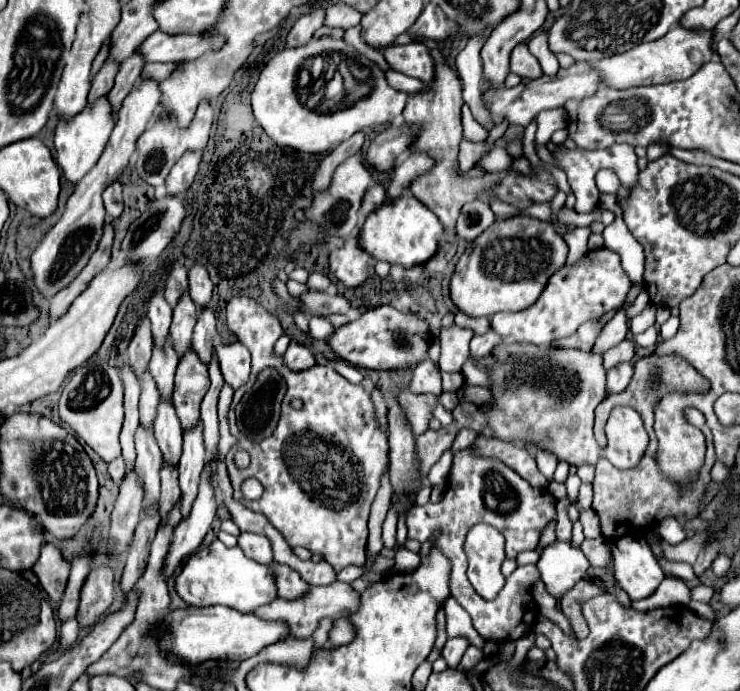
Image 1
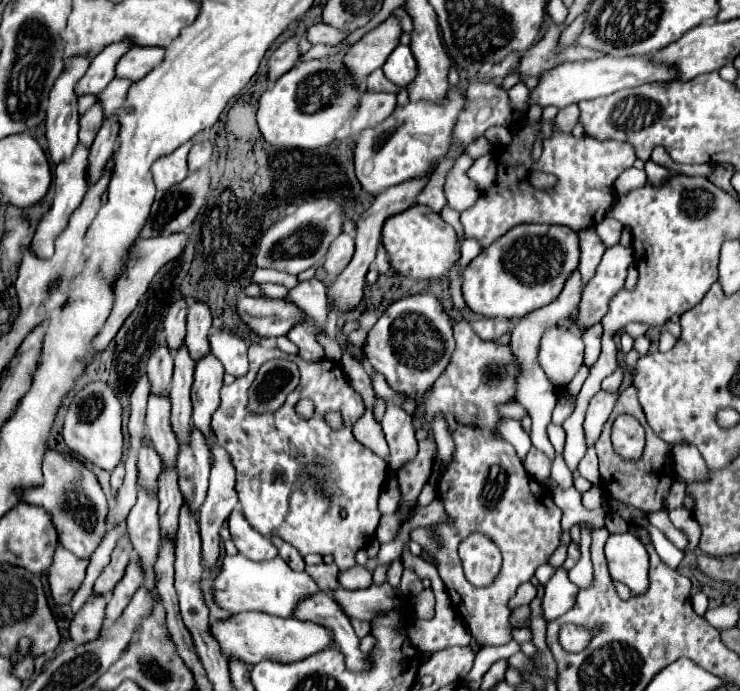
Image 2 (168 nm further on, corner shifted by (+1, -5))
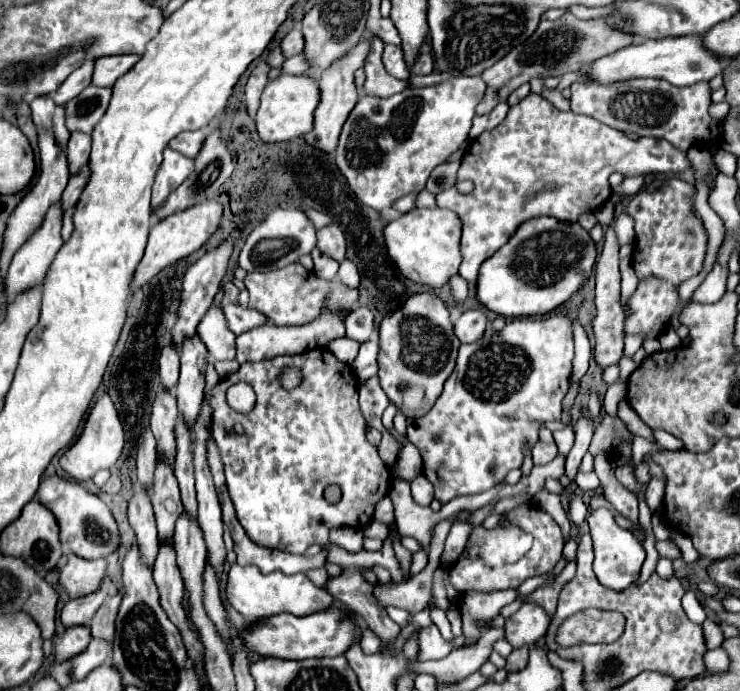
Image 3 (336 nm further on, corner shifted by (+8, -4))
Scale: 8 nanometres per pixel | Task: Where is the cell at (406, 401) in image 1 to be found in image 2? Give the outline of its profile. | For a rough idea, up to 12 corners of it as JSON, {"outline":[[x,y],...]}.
{"outline":[[389,404],[383,432],[397,474],[417,454],[411,414]]}

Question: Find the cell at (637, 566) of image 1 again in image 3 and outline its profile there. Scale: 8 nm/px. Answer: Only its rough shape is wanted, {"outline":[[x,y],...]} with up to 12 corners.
{"outline":[[608,509],[586,521],[598,581],[616,591],[640,577],[644,547]]}

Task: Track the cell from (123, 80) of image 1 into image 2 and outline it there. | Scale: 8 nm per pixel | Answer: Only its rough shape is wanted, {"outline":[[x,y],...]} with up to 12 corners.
{"outline":[[117,116],[101,126],[91,146],[87,186],[101,178],[115,152]]}

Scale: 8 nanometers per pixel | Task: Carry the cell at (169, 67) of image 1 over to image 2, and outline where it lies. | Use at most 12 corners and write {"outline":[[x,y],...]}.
{"outline":[[115,78],[97,102],[103,118],[111,118],[123,104],[131,80]]}

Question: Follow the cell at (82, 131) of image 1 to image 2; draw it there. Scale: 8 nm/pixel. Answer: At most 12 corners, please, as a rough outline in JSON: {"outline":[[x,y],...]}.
{"outline":[[87,152],[55,168],[55,198],[37,222],[31,252],[53,256],[55,238],[67,228],[87,192]]}

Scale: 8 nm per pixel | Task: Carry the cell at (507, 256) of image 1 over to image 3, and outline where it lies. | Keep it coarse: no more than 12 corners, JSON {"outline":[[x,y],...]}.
{"outline":[[530,219],[480,265],[476,299],[544,315],[586,283],[578,223]]}

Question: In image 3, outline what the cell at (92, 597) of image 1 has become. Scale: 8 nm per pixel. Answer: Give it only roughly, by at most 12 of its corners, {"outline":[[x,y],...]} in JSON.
{"outline":[[88,625],[68,627],[58,645],[56,661],[78,655],[92,635]]}

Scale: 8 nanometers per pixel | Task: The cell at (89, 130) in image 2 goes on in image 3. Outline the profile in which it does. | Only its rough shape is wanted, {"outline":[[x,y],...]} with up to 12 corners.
{"outline":[[74,131],[68,139],[68,163],[76,173],[88,163],[92,135]]}

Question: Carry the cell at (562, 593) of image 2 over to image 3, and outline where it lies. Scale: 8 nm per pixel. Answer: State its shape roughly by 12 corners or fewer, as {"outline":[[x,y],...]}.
{"outline":[[524,603],[504,625],[512,647],[544,637],[550,615]]}

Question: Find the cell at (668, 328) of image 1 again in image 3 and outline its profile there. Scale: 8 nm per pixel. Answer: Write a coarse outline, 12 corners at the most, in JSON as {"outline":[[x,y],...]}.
{"outline":[[666,329],[660,335],[662,349],[680,345],[676,331]]}

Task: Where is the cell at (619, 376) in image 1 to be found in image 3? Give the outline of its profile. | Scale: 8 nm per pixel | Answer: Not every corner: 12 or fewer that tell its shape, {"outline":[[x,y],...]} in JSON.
{"outline":[[580,415],[574,447],[566,457],[566,475],[574,479],[590,447],[594,419]]}

